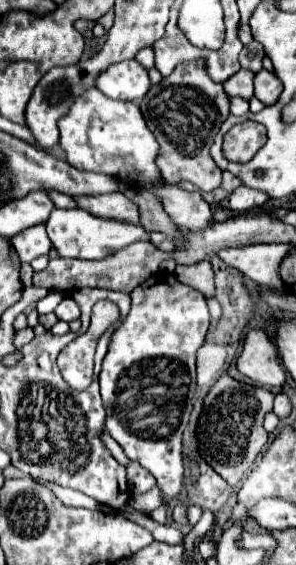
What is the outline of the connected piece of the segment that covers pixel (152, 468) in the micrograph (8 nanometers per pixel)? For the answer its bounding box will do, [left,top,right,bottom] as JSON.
[99,271,209,505]

